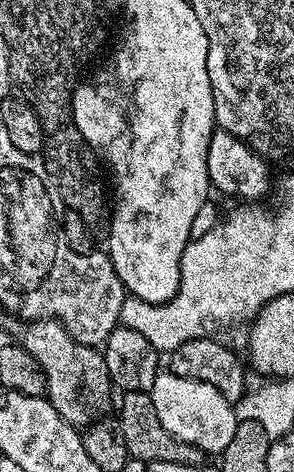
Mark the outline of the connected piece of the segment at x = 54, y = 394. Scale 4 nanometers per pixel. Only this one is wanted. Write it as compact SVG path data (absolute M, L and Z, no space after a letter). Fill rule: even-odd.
M32 320L24 328L27 329L21 337L23 349L33 354L33 358L41 366L47 383L45 396L51 401L57 414L61 414L65 422L76 426L96 423L97 418L103 416L107 399L113 393L104 353L98 347L77 342L58 320Z

